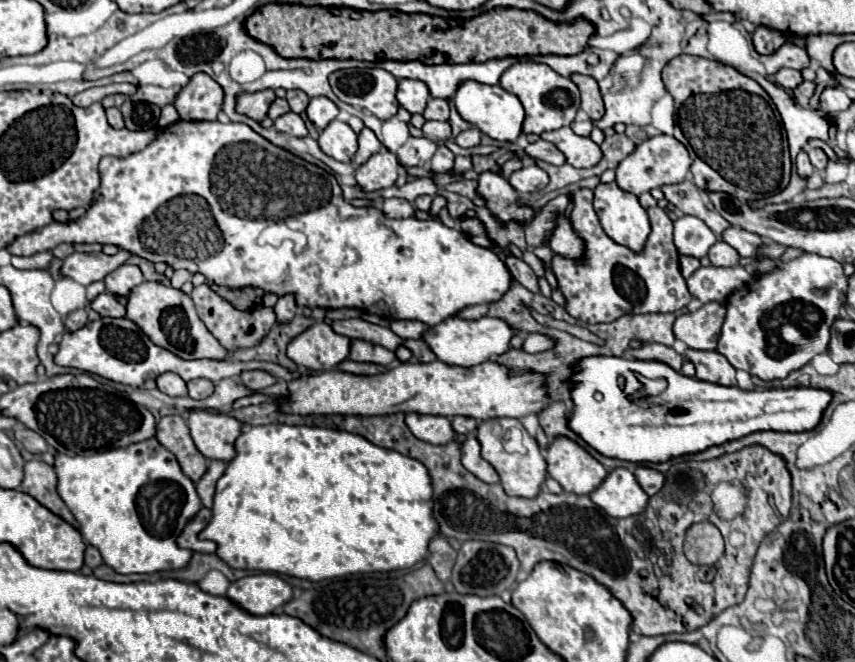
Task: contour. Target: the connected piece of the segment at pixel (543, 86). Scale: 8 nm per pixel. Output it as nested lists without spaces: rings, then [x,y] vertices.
[[[534,61],[514,63],[500,77],[500,87],[504,87],[508,93],[516,95],[520,99],[520,103],[524,105],[524,111],[526,111],[524,133],[540,135],[544,131],[568,127],[580,109],[580,91],[574,85],[574,81],[558,75],[548,65],[542,65],[542,63],[534,63]]]

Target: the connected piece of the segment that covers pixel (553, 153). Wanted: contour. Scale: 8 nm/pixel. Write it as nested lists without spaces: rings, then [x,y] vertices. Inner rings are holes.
[[[538,139],[536,143],[528,145],[528,147],[526,147],[526,153],[528,153],[530,157],[542,159],[542,161],[546,161],[546,163],[550,163],[550,165],[564,165],[564,163],[566,163],[566,155],[564,155],[556,145],[552,145],[552,143],[544,141],[544,139]]]

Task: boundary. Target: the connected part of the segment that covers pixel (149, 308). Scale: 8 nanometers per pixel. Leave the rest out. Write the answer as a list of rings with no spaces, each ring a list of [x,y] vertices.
[[[144,281],[140,283],[140,287],[134,287],[132,295],[128,295],[126,311],[126,317],[134,321],[150,337],[154,345],[178,355],[180,359],[224,361],[230,357],[230,351],[218,343],[218,339],[204,327],[204,323],[200,323],[192,299],[178,289]]]

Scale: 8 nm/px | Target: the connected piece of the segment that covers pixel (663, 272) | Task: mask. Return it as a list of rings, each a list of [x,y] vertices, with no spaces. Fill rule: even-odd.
[[[578,189],[570,193],[574,203],[570,221],[576,233],[586,243],[586,255],[582,261],[570,261],[560,255],[554,255],[552,269],[556,273],[560,291],[566,297],[566,311],[586,323],[612,323],[622,315],[642,315],[642,313],[674,313],[684,309],[692,295],[688,293],[686,281],[680,273],[678,251],[672,241],[672,221],[668,213],[660,207],[650,207],[650,235],[644,251],[640,255],[628,251],[628,247],[620,247],[612,243],[596,217],[592,207],[594,191]]]

